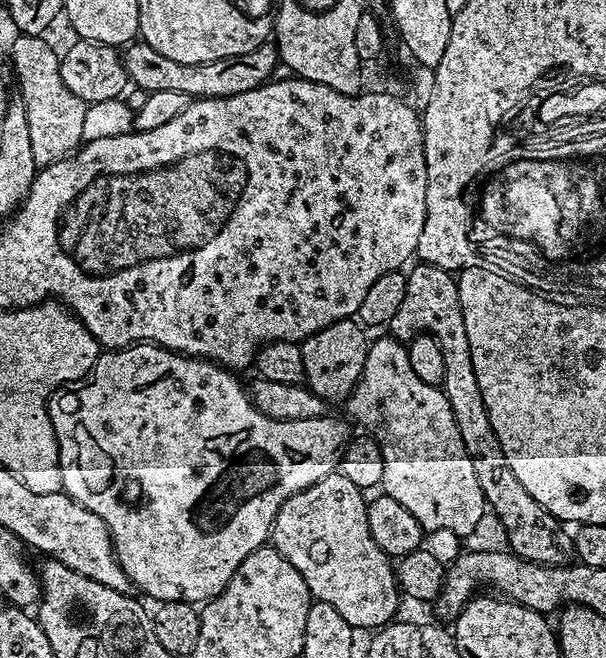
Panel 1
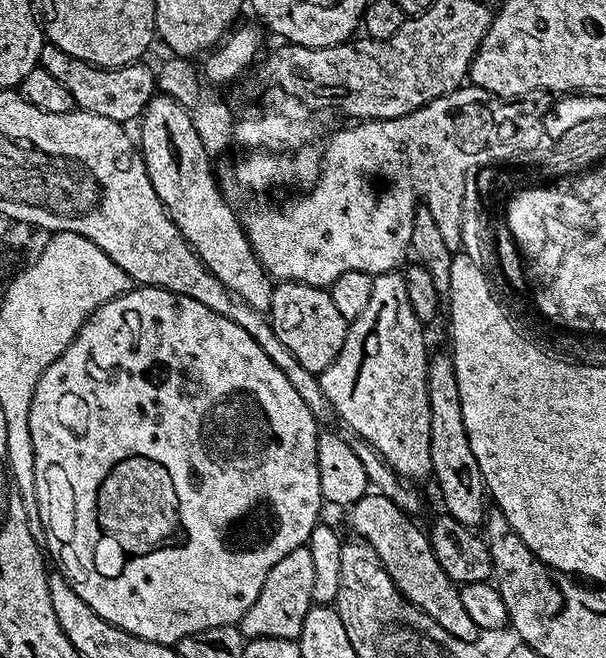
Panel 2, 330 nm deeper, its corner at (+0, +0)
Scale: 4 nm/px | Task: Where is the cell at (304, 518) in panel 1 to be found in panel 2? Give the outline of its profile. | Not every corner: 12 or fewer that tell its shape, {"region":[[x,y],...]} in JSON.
{"region":[[369,494],[348,524],[390,578],[454,638],[478,630],[429,533]]}

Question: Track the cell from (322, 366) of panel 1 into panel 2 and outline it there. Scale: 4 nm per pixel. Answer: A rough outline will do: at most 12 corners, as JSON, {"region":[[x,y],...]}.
{"region":[[280,282],[274,334],[313,374],[346,342],[331,291]]}

